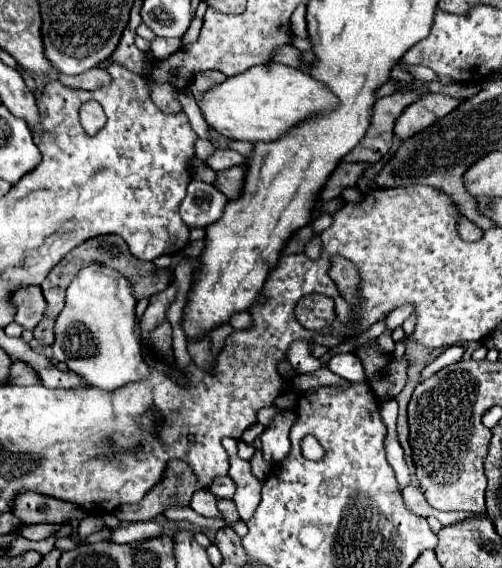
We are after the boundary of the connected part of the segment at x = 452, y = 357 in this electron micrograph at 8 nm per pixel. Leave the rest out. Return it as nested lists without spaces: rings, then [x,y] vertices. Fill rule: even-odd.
[[[453,345],[453,347],[447,347],[435,361],[431,361],[423,371],[421,371],[421,379],[427,379],[427,377],[431,377],[431,375],[435,375],[437,371],[441,371],[443,367],[447,367],[447,365],[453,365],[453,363],[459,363],[461,361],[461,357],[463,357],[463,347],[459,347],[459,345]]]

